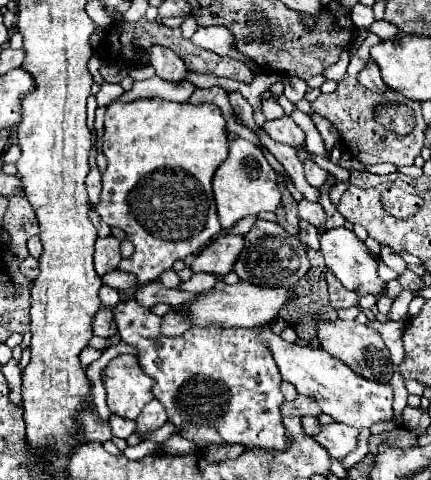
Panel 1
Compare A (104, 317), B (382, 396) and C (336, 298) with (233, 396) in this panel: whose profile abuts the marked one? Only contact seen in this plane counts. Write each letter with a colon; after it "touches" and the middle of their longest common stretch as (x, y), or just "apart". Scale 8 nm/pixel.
A: touches (114, 321)
B: touches (271, 353)
C: apart

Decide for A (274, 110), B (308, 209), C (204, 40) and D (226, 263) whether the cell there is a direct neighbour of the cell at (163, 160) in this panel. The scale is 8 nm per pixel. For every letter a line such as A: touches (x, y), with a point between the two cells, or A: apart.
A: apart
B: apart
C: apart
D: touches (210, 243)

